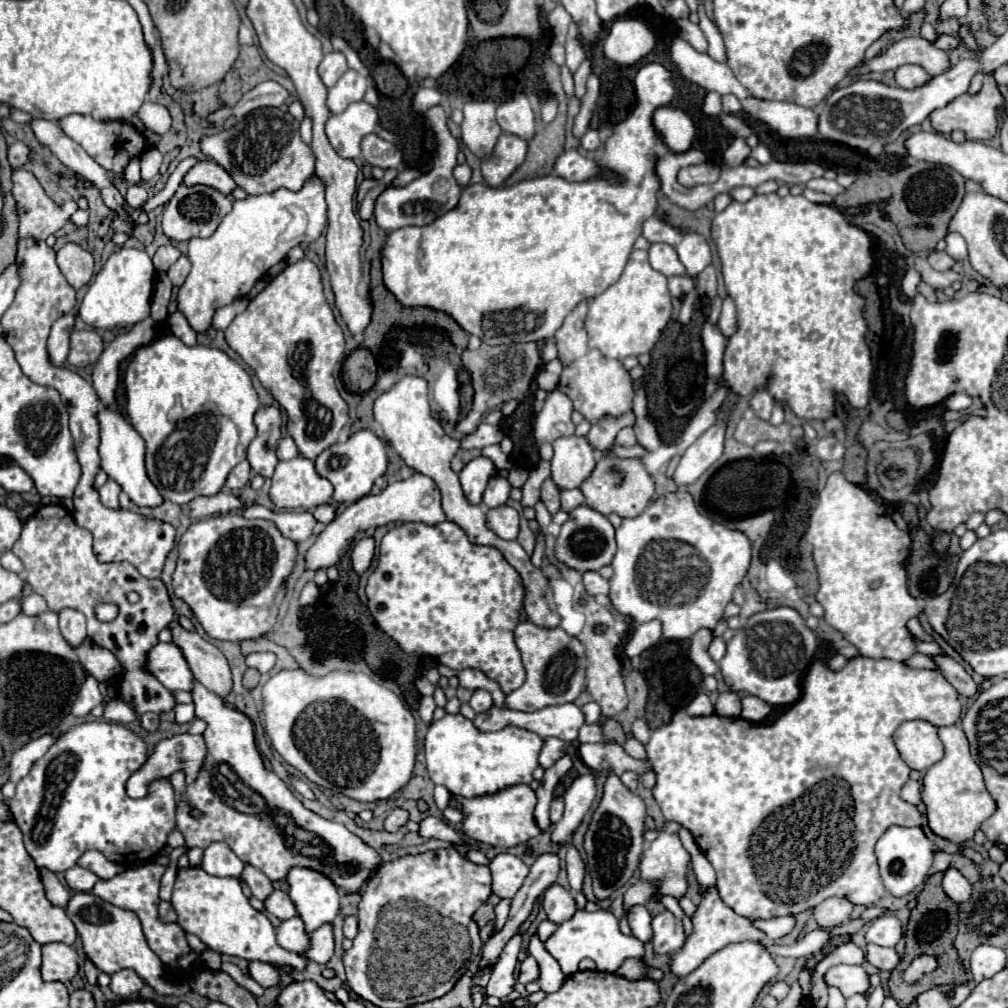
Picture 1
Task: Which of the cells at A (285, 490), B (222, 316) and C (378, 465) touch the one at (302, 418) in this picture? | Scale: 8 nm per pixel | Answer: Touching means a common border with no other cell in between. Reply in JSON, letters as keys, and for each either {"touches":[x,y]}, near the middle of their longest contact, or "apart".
{"A":{"touches":[306,457]},"B":{"touches":[236,315]},"C":{"touches":[326,448]}}

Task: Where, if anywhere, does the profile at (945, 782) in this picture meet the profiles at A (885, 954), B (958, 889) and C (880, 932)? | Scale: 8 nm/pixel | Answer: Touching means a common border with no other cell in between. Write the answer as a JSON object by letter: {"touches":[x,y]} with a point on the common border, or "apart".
{"A":"apart","B":"apart","C":"apart"}

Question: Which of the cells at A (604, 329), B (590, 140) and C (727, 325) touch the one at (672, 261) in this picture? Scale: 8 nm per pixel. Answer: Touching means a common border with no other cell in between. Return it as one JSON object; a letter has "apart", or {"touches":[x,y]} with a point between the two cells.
{"A":{"touches":[652,266]},"B":"apart","C":"apart"}

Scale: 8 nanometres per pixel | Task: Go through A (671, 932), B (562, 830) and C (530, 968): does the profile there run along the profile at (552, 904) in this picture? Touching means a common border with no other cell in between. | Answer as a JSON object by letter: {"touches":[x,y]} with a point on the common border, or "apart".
{"A":"apart","B":"apart","C":"apart"}

